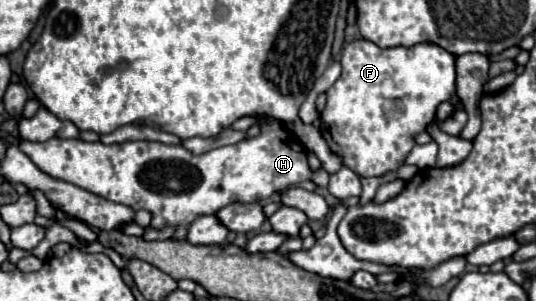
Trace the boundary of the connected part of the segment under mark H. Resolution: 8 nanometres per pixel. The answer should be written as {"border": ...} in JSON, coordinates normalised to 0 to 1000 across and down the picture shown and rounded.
{"border":[[[522,402],[493,409],[481,455],[407,488],[377,515],[358,515],[340,482],[306,482],[291,468],[194,482],[187,468],[160,475],[153,462],[108,455],[97,455],[82,475],[37,468],[34,495],[93,588],[108,588],[183,654],[228,674],[250,701],[280,701],[280,754],[325,754],[325,801],[347,794],[351,754],[373,714],[396,714],[429,674],[489,668],[563,601],[582,601],[593,621],[608,621],[616,588],[604,561],[578,575],[567,482]]]}

